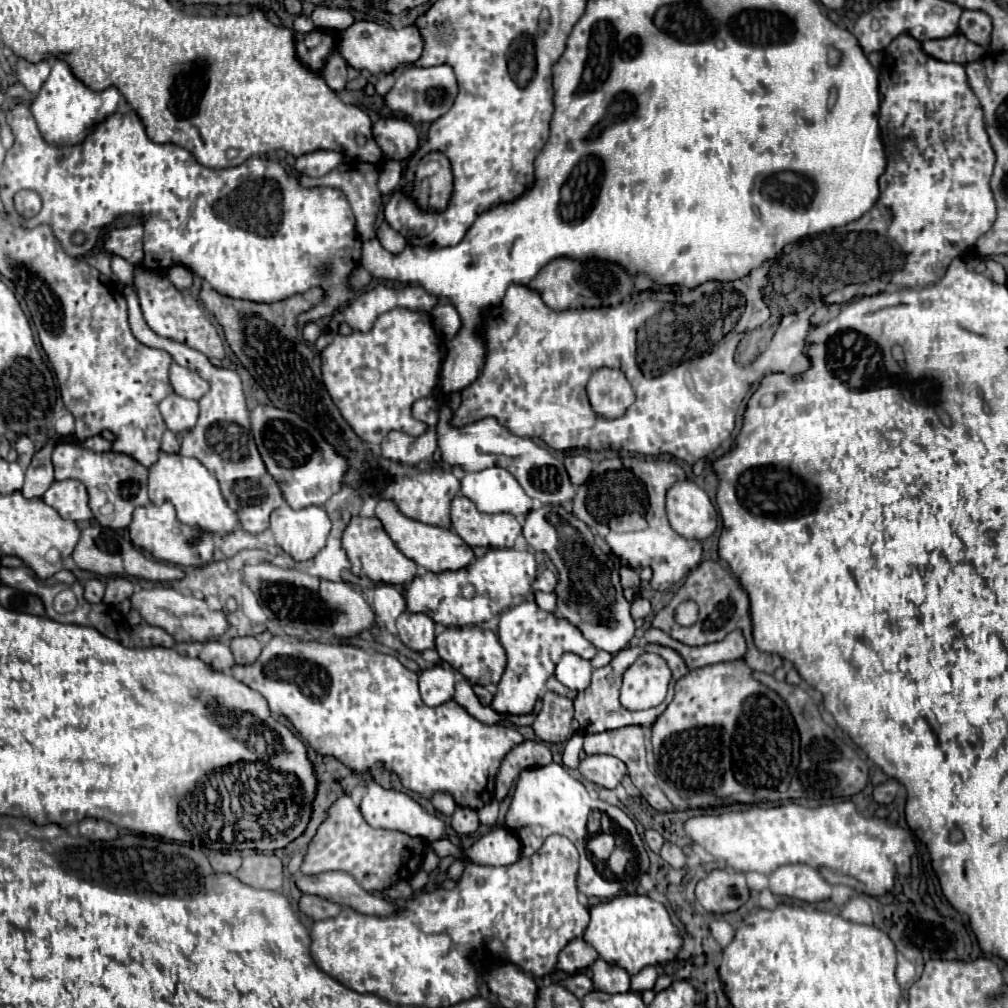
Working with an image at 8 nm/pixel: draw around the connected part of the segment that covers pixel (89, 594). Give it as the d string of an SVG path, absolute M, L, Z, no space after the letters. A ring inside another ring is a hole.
M90 579L84 587L84 599L88 603L100 603L104 597L104 583L98 579Z

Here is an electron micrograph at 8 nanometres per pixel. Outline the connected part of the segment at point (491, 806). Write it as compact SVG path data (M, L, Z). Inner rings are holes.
M492 799L482 809L478 809L478 817L480 817L480 823L484 823L484 825L496 823L496 817L498 817L498 801Z

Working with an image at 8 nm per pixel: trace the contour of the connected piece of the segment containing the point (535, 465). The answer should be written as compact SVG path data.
M442 403L436 423L436 435L438 435L438 447L442 451L442 461L458 465L468 473L482 471L494 465L504 467L516 477L522 489L532 499L538 499L542 505L562 505L564 501L572 501L572 497L576 495L574 485L570 483L564 463L560 459L556 459L548 449L538 447L532 439L522 439L512 435L494 417L484 417L480 421L474 421L458 429L450 425L450 407Z

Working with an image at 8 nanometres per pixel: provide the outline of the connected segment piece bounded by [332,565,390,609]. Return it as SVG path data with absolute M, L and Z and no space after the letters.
M351 565L350 569L342 569L340 581L332 581L332 583L346 583L354 591L358 591L366 599L366 603L370 605L370 609L372 609L372 587L374 587L374 583L378 583L378 585L390 585L382 582L374 582L367 577L354 575L351 571Z

